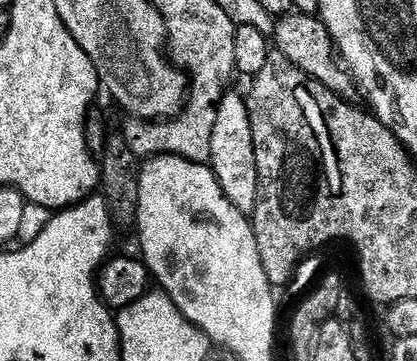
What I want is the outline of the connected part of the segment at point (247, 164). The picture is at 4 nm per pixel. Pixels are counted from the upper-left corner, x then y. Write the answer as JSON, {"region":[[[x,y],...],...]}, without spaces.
{"region":[[[227,91],[222,97],[216,127],[212,130],[212,150],[209,167],[216,174],[225,196],[241,213],[253,215],[258,201],[259,171],[256,170],[255,143],[252,142],[252,122],[248,114],[246,96],[243,93]]]}

